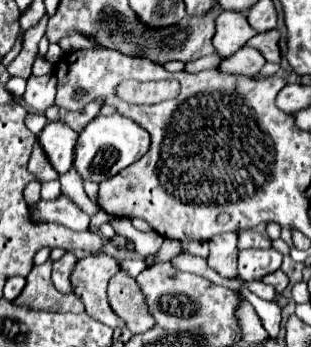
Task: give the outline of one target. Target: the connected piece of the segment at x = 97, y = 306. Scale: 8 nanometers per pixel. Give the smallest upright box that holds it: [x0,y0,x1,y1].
[73,254,125,328]

